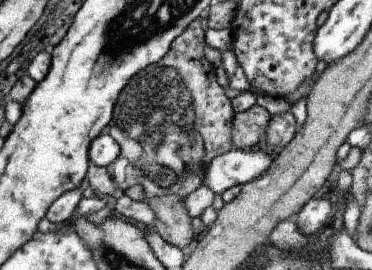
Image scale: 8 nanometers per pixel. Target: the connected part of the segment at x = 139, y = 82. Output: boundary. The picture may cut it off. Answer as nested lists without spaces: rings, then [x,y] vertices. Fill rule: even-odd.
[[[195,19],[173,39],[163,58],[131,76],[117,96],[104,132],[120,146],[119,160],[129,162],[125,166],[125,180],[119,184],[119,188],[124,189],[125,195],[131,200],[144,201],[165,193],[175,193],[185,198],[202,185],[203,173],[210,160],[232,148],[230,132],[235,113],[223,87],[215,81],[215,68],[203,57],[204,44],[201,20]]]

